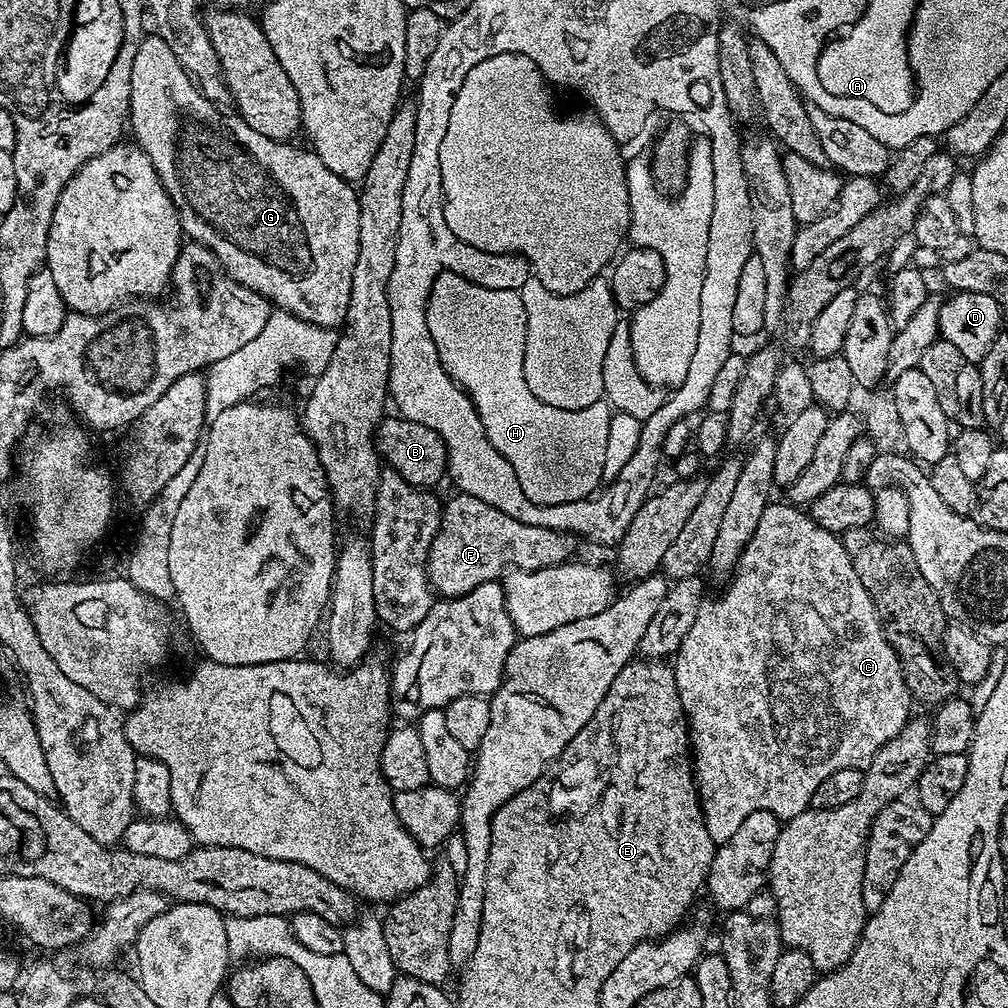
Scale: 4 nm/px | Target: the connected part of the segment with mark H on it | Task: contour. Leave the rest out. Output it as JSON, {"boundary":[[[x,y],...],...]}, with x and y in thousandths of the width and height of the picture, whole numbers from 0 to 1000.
{"boundary":[[[444,276],[438,278],[435,296],[431,296],[431,282],[425,282],[425,290],[425,295],[421,294],[425,335],[430,336],[432,345],[438,349],[442,369],[448,373],[453,389],[460,389],[467,404],[468,401],[472,404],[470,415],[476,420],[486,442],[490,442],[490,446],[494,446],[494,450],[506,458],[514,474],[514,482],[518,482],[522,494],[531,500],[561,500],[584,495],[599,476],[601,433],[605,431],[608,411],[603,397],[598,395],[580,406],[563,409],[562,406],[547,405],[524,389],[524,381],[519,374],[522,306],[515,289],[507,285],[493,288],[491,284],[478,284],[474,278]]]}

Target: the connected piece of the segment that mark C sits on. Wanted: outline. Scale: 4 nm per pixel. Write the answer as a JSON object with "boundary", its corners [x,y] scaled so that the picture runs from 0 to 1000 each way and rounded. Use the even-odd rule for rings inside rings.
{"boundary":[[[782,498],[770,499],[763,499],[762,504],[756,506],[752,526],[748,526],[748,534],[744,534],[736,546],[729,568],[721,576],[722,584],[711,595],[699,594],[692,605],[691,616],[680,633],[677,649],[669,655],[673,688],[679,708],[683,711],[685,745],[688,755],[690,784],[694,788],[694,802],[698,806],[700,823],[704,823],[704,831],[712,839],[719,837],[732,824],[732,819],[736,819],[736,815],[752,804],[768,808],[775,815],[801,806],[808,792],[808,784],[812,784],[812,779],[818,772],[823,772],[827,764],[860,762],[867,748],[871,748],[871,744],[875,744],[875,740],[879,740],[879,736],[883,736],[883,732],[887,732],[887,728],[891,728],[906,709],[907,695],[901,687],[893,654],[879,633],[865,590],[859,581],[855,581],[843,558],[843,550],[839,550],[836,535],[830,529],[812,522],[801,507]]]}

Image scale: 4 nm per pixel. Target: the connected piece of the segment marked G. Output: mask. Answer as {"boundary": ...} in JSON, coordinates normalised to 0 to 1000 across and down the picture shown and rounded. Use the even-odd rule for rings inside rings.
{"boundary":[[[159,34],[144,35],[139,43],[134,45],[131,56],[131,92],[129,93],[129,131],[132,131],[134,142],[139,144],[143,152],[149,157],[157,177],[163,188],[169,192],[169,196],[175,205],[175,211],[179,214],[179,225],[184,235],[189,236],[193,241],[204,244],[216,256],[219,266],[227,274],[243,282],[248,288],[260,292],[275,307],[290,310],[296,315],[315,324],[336,326],[344,315],[347,304],[347,286],[351,280],[351,260],[355,260],[355,208],[357,196],[354,188],[346,180],[340,179],[319,157],[315,157],[313,151],[305,146],[293,147],[293,142],[266,137],[264,133],[256,133],[252,125],[243,121],[241,115],[222,111],[219,104],[204,97],[198,91],[197,84],[187,74],[180,62],[174,57],[169,46]]]}

